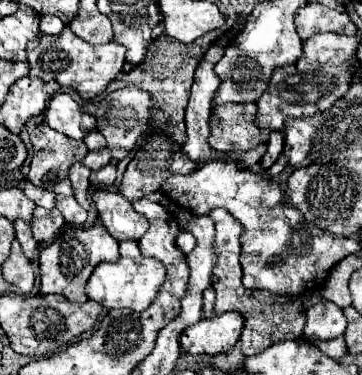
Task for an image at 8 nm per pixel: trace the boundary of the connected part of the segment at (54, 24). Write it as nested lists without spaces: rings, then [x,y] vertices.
[[[42,16],[42,20],[40,20],[40,30],[44,34],[58,34],[58,32],[62,32],[64,26],[66,24],[56,16]]]

